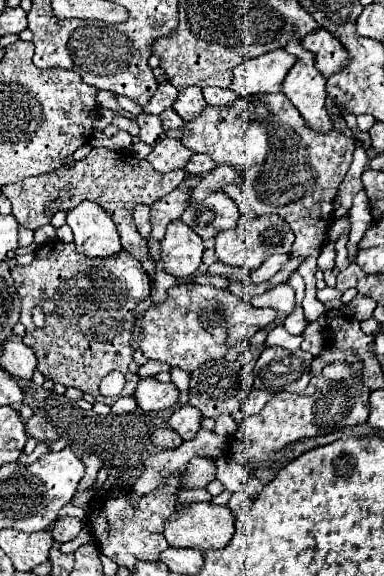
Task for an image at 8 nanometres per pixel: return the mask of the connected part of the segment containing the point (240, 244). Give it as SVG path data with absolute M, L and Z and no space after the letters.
M277 214L257 216L257 218L241 216L237 222L237 228L215 236L215 252L223 264L245 268L247 272L251 272L251 270L257 270L263 264L263 260L271 254L289 254L293 240L295 240L295 236L293 236L289 224Z

